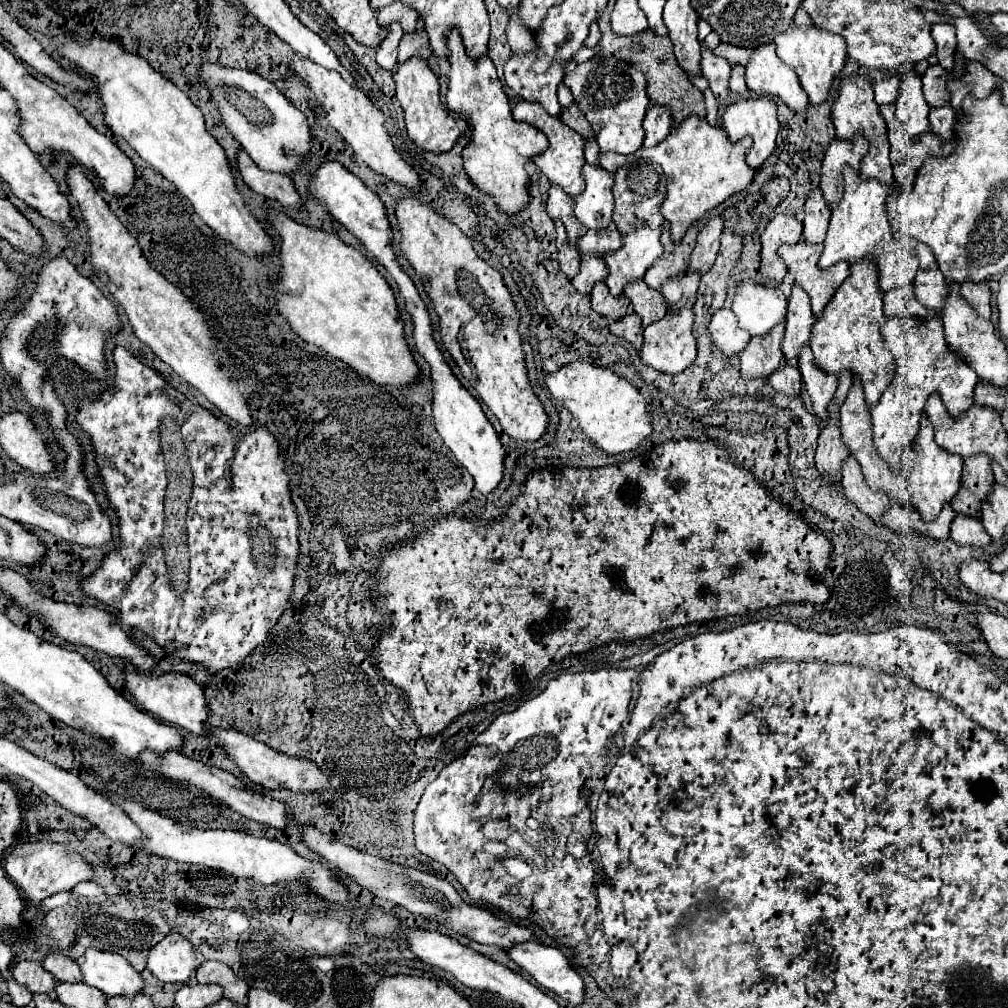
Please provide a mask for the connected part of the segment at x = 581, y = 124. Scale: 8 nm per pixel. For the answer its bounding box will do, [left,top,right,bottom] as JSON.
[561,102,595,140]

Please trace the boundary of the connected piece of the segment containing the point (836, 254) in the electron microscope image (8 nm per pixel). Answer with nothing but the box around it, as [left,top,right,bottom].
[817,170,919,292]

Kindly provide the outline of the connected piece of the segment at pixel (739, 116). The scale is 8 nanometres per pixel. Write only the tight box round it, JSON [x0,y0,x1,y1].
[723,96,779,170]

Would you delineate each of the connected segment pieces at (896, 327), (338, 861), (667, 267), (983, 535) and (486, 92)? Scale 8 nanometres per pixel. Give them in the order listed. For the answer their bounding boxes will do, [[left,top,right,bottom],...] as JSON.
[[871,318,977,472],[299,824,533,948],[645,222,697,290],[951,514,991,546],[447,34,549,214]]

